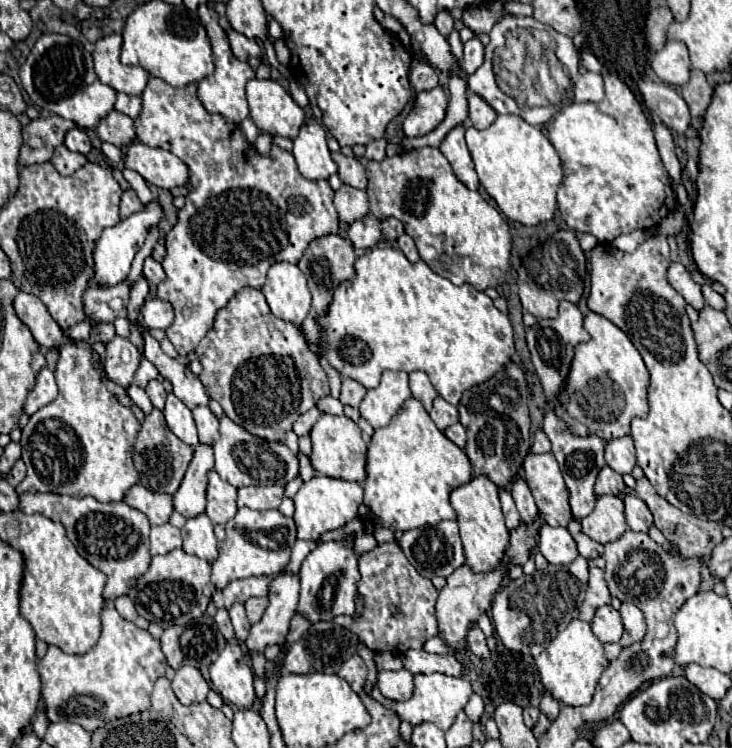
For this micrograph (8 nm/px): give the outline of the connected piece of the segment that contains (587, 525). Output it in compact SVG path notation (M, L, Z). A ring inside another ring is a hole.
M598 496L594 510L580 520L582 532L592 540L606 544L626 532L624 502L618 496Z

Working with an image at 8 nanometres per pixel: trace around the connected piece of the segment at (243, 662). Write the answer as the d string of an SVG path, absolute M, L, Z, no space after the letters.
M238 642L226 644L218 660L210 666L210 680L222 700L236 708L252 708L256 700L254 672L248 654Z

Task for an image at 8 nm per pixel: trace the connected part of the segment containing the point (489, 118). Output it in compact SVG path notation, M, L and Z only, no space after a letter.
M468 92L468 106L470 106L470 122L474 128L488 128L494 120L496 120L496 110L492 110L492 106L488 106L488 102L484 102L476 92Z

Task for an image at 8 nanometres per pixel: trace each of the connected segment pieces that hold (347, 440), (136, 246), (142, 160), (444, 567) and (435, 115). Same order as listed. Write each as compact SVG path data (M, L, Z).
M322 414L322 418L314 424L312 432L312 466L324 476L330 478L342 478L342 480L352 480L362 484L366 480L366 442L360 436L360 428L356 422L352 422L346 416L332 416L332 414Z
M154 200L154 202L146 204L146 206L142 206L142 210L138 210L136 214L130 214L128 218L120 220L116 226L106 228L102 232L102 236L100 236L100 240L96 242L96 250L94 250L94 278L92 278L92 282L114 286L114 284L122 282L124 278L128 278L128 270L130 270L130 264L134 260L134 254L142 248L148 230L154 224L158 224L162 220L162 216L164 216L162 206Z
M132 142L126 152L126 168L136 170L146 182L158 188L176 188L188 184L188 166L172 152Z
M442 520L436 526L424 526L424 528L408 530L400 538L400 546L402 546L406 558L410 560L410 564L420 574L424 574L426 578L434 578L434 576L448 578L456 568L460 568L464 564L462 540L458 534L458 522L456 520Z
M440 86L434 90L420 92L416 96L412 112L406 116L402 124L404 134L412 138L412 136L424 136L432 132L444 120L446 106L448 106L448 96Z

